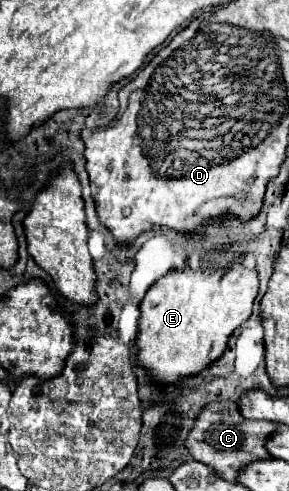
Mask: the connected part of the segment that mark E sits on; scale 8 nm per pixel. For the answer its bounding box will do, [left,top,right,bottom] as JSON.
[139,256,259,384]

